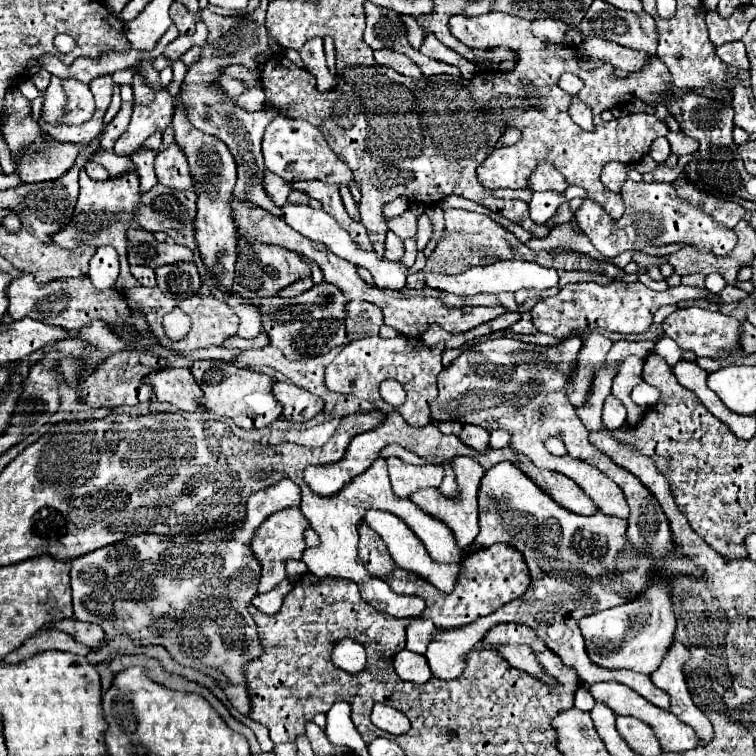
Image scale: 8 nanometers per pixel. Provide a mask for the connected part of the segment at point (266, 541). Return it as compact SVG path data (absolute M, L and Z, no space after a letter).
M299 507L278 511L268 517L260 526L260 532L254 534L250 542L250 550L254 552L256 560L262 566L262 584L258 586L260 592L268 592L278 586L286 578L286 560L290 558L302 558L306 550L304 531L310 526Z

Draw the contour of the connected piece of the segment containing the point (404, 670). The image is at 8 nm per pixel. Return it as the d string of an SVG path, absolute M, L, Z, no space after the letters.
M406 648L394 656L394 670L402 680L414 682L414 684L428 682L432 678L426 658L422 654L414 654Z

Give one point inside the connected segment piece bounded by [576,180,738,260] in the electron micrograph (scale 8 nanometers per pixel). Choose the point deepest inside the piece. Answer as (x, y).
(654, 216)

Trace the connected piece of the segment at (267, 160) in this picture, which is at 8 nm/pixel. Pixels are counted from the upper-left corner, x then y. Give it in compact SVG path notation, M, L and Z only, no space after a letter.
M278 114L264 132L262 138L262 154L264 154L264 166L284 178L286 182L300 182L300 180L322 180L328 184L338 186L350 186L354 184L352 170L332 152L328 142L324 140L322 132L302 118L286 118Z

